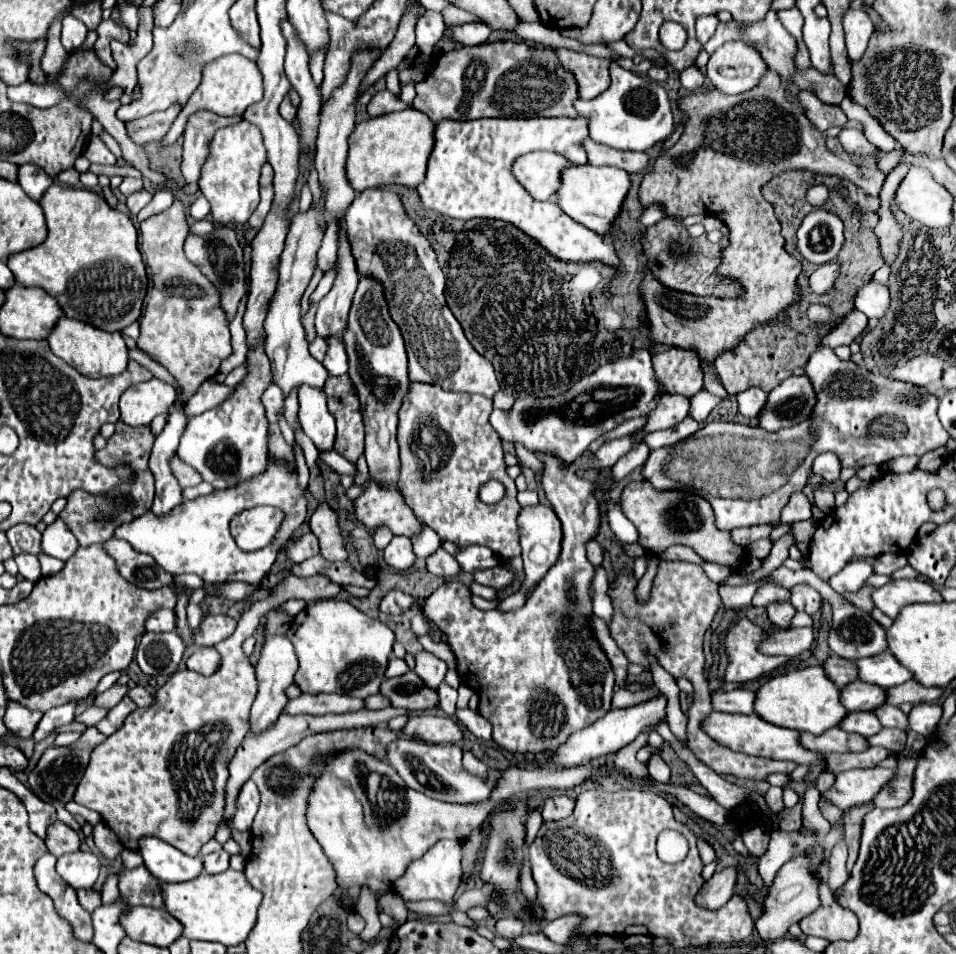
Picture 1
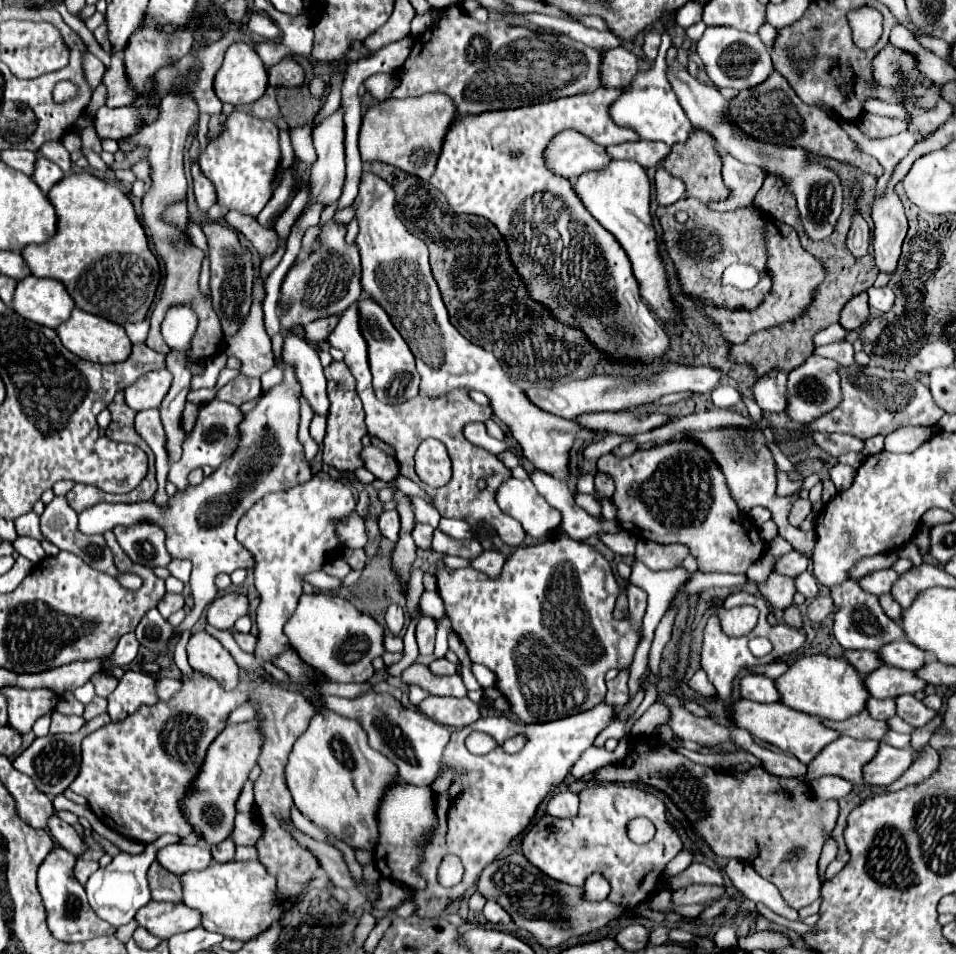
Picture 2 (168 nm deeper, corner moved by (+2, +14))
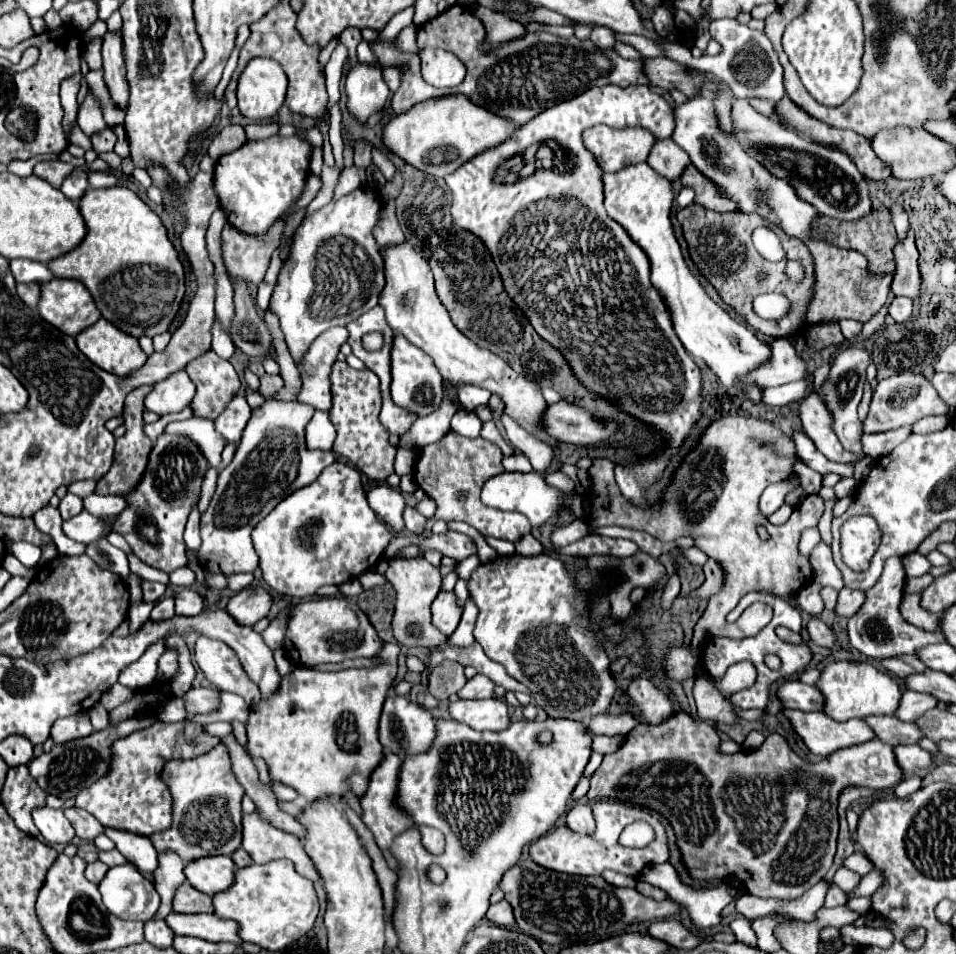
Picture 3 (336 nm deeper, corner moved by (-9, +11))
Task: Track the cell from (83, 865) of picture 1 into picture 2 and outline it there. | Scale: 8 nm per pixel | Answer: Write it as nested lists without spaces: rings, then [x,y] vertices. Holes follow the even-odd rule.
[[[53,814],[51,820],[47,820],[47,830],[49,830],[51,838],[57,840],[57,842],[59,842],[67,852],[71,852],[73,856],[79,858],[79,856],[87,850],[83,838],[81,838],[67,822],[63,822],[57,814]]]

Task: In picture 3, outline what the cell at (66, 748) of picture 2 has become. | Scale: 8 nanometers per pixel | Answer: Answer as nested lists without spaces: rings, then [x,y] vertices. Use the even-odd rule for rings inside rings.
[[[126,719],[120,721],[116,727],[106,727],[102,731],[94,731],[90,737],[82,737],[82,739],[74,739],[62,745],[54,745],[50,753],[42,753],[40,757],[32,759],[32,767],[28,765],[32,777],[36,779],[36,783],[50,795],[56,795],[60,799],[70,799],[76,797],[76,793],[84,787],[90,787],[98,777],[102,777],[102,773],[106,773],[106,765],[110,761],[110,745],[112,741],[130,735],[136,729],[142,729],[146,725],[152,725],[156,719],[150,721],[138,721],[138,719]]]

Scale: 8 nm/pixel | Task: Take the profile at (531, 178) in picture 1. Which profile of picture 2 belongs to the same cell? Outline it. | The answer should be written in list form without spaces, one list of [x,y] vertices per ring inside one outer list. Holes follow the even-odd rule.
[[[579,130],[559,132],[551,140],[545,156],[551,170],[569,180],[589,170],[603,170],[603,166],[611,162],[605,146],[591,142],[585,134],[579,134]]]

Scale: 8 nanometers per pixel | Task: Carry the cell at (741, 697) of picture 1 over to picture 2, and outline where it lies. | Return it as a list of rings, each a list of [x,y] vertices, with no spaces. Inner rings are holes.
[[[751,674],[741,680],[741,696],[755,702],[779,702],[779,690],[775,680],[763,674]]]

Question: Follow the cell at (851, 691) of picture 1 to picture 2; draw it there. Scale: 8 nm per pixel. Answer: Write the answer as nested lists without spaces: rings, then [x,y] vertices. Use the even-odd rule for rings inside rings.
[[[885,664],[865,676],[865,686],[873,698],[897,698],[899,694],[921,692],[927,684],[917,678],[915,672]]]

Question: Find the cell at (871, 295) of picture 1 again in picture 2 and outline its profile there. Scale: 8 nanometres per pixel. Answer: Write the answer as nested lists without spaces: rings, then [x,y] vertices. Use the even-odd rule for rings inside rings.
[[[885,286],[885,288],[869,288],[867,294],[869,294],[869,306],[871,308],[877,308],[881,312],[891,310],[895,294],[893,294],[893,290],[889,286]]]

